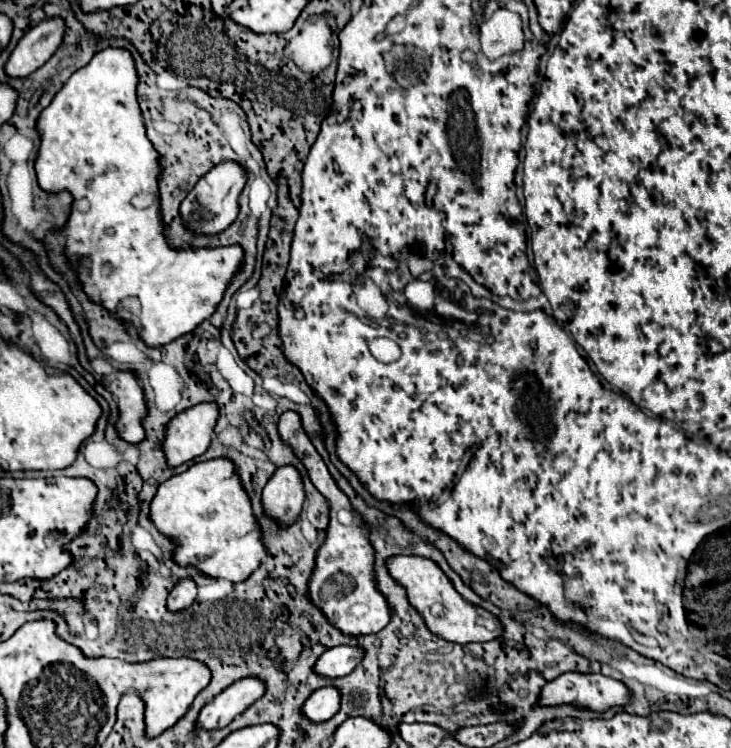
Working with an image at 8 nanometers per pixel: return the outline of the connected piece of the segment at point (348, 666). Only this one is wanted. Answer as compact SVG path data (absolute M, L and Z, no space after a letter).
M349 645L331 647L315 661L313 673L327 677L327 679L345 677L357 667L359 661L361 661L361 649L359 647L349 647Z

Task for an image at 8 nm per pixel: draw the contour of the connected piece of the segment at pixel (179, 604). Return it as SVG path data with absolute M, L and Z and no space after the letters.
M183 579L175 585L175 589L167 597L167 609L169 611L181 611L189 609L197 597L197 587L191 579Z

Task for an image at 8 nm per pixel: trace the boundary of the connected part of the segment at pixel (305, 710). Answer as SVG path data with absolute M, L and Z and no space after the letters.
M321 687L315 693L311 693L311 697L303 703L301 713L313 723L323 723L337 713L339 701L341 697L337 695L335 687Z

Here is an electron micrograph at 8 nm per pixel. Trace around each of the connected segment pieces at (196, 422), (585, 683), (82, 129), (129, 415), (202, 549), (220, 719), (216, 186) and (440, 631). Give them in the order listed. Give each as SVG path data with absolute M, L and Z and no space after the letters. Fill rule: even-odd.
M199 403L175 415L165 429L163 453L167 467L177 467L207 451L219 409L215 403Z
M565 673L543 687L541 703L545 705L571 703L601 713L613 705L627 705L629 691L621 681L615 681L605 675Z
M107 47L97 53L89 65L75 71L37 119L41 145L35 159L35 173L43 191L69 191L73 195L69 219L55 233L65 237L65 255L71 263L75 263L77 281L89 301L107 309L115 319L129 323L147 347L161 347L193 331L201 321L213 315L241 265L243 251L241 247L173 251L161 235L159 207L153 205L147 209L135 209L129 203L131 197L139 193L139 185L149 185L149 181L157 181L159 175L157 151L145 135L135 87L137 71L127 49ZM105 263L111 263L113 267L109 275L101 273Z
M133 373L125 375L125 379L101 379L103 387L117 397L117 407L119 407L119 421L123 423L123 427L117 429L117 435L131 443L137 445L141 443L141 439L145 439L145 431L141 427L141 419L145 417L145 397L143 397L143 389L139 387L137 379Z
M229 459L195 463L187 471L161 483L149 505L149 519L159 533L175 543L173 561L183 567L193 565L205 577L241 583L267 555L249 497Z
M255 677L241 679L221 691L211 703L207 703L197 721L195 729L223 729L229 725L237 715L241 715L249 705L253 705L265 693L265 683Z
M225 161L213 167L213 171L209 171L197 181L197 185L191 189L191 193L183 199L179 207L181 219L187 225L187 229L191 229L195 235L217 235L225 231L239 213L237 199L243 185L245 185L245 171L241 165L233 161Z
M393 555L387 559L387 571L391 579L401 585L407 593L409 605L423 617L427 629L451 643L471 643L471 641L491 641L503 635L503 627L489 611L475 607L453 589L451 581L431 559L417 555Z

